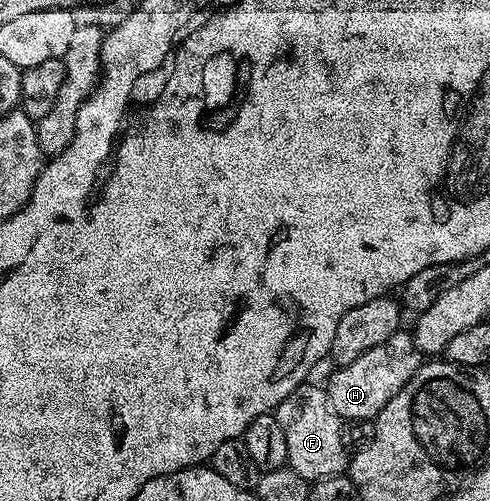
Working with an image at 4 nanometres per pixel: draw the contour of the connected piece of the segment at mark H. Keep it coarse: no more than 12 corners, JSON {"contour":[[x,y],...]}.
{"contour":[[399,330],[335,367],[324,384],[340,419],[373,420],[418,373]]}

